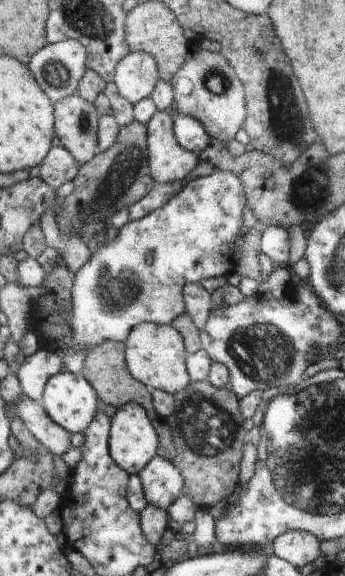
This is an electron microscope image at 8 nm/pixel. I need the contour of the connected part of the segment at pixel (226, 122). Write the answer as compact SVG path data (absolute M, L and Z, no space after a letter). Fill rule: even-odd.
M193 42L185 65L170 83L173 93L173 112L194 118L208 136L222 142L233 141L247 118L244 84L236 76L233 66L222 56L203 50Z

